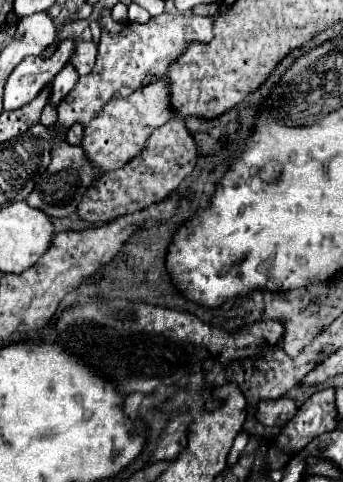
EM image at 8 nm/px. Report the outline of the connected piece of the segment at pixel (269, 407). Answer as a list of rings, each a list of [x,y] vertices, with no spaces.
[[[286,397],[266,399],[266,401],[258,403],[256,417],[260,423],[264,423],[268,427],[274,427],[274,425],[284,427],[296,415],[296,411],[298,411],[298,407],[296,407],[294,399],[286,399]]]

